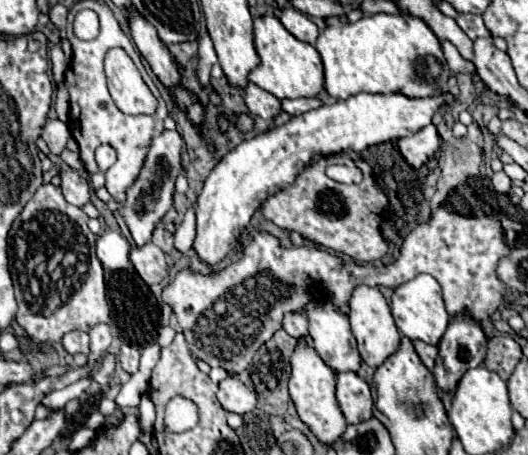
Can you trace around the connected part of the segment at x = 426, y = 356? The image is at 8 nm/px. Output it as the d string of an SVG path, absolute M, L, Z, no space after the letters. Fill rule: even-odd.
M415 340L413 342L415 344L415 350L417 350L417 354L419 354L419 358L423 360L423 364L431 370L433 368L433 364L435 364L435 358L437 358L437 346L433 346L433 344L425 344L425 342L421 342L421 340Z

